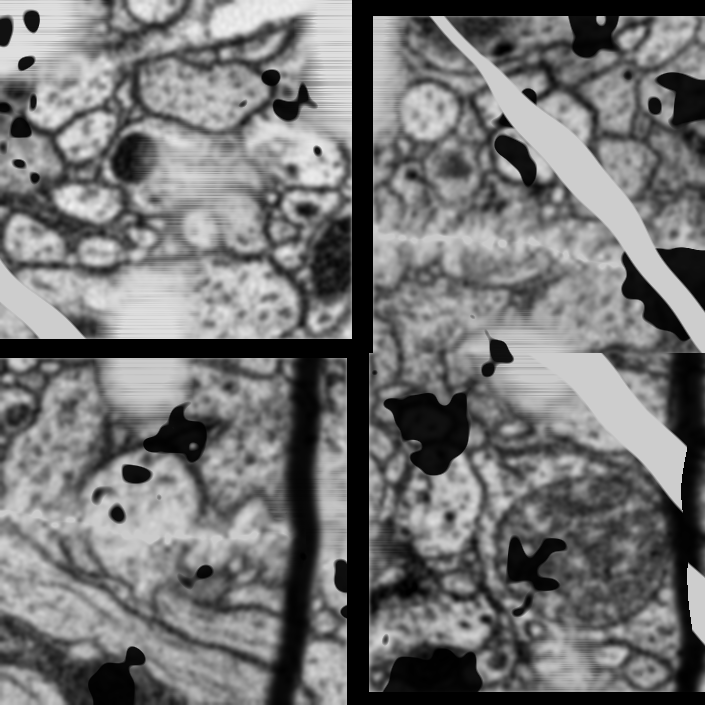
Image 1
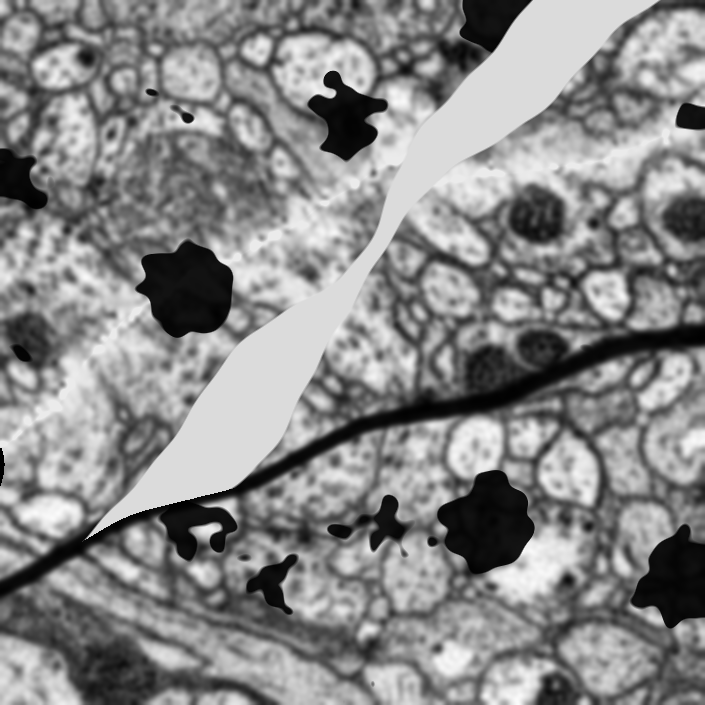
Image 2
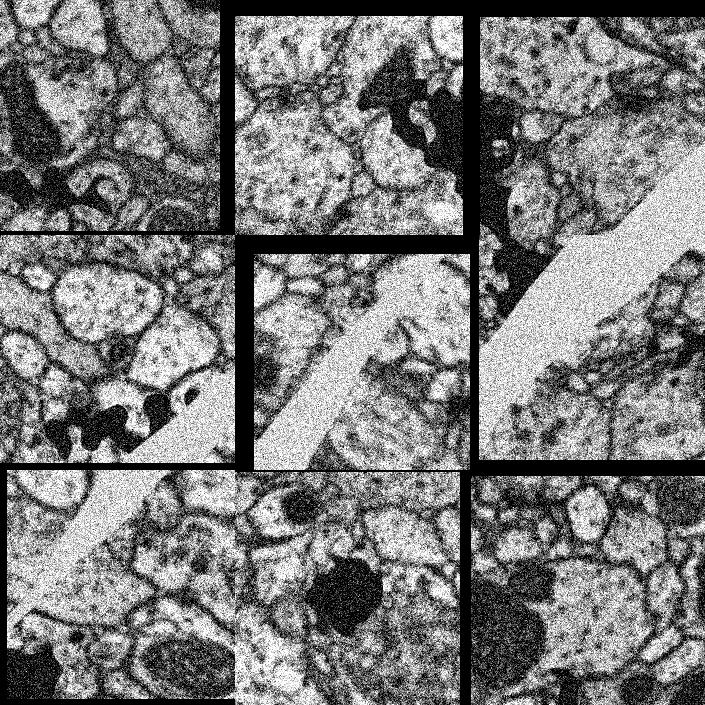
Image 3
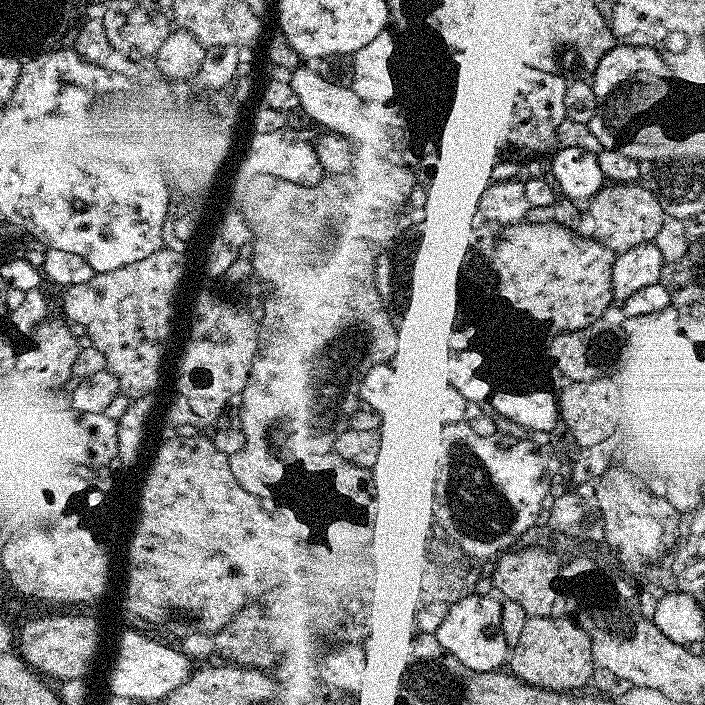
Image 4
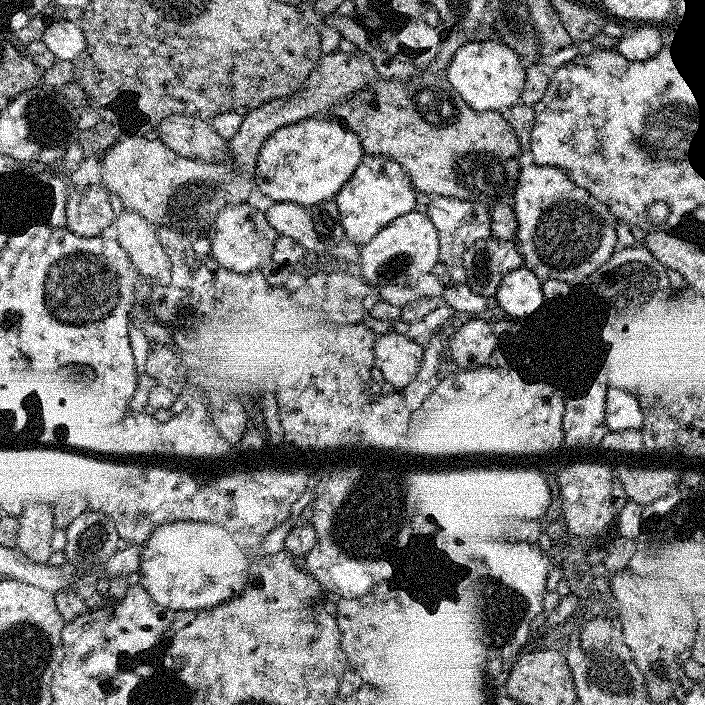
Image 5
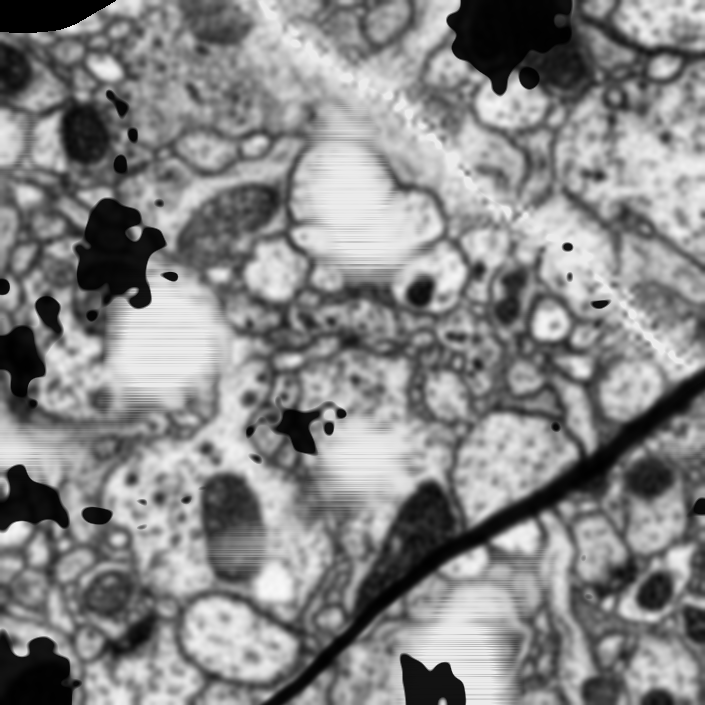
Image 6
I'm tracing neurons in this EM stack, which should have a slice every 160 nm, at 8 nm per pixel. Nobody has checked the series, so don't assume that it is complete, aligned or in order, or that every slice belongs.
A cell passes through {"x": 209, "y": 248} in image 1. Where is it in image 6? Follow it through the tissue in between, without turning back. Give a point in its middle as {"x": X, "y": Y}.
{"x": 551, "y": 323}

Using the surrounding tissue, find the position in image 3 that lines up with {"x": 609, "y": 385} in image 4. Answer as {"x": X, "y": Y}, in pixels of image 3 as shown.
{"x": 155, "y": 8}

